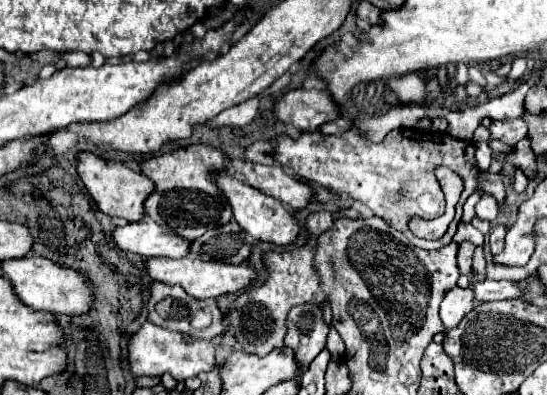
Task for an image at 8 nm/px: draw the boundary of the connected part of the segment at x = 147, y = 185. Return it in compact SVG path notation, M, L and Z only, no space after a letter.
M82 151L76 155L76 171L102 213L106 213L110 217L126 219L126 221L140 221L142 219L142 215L144 215L142 203L154 189L154 183L148 177L126 167L120 161L108 161L108 159L94 155L94 153L88 153L88 151Z

